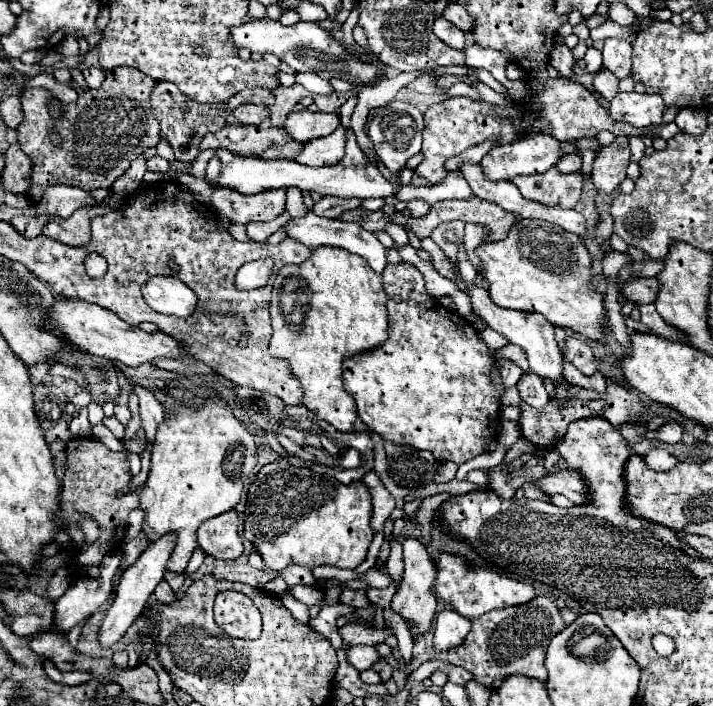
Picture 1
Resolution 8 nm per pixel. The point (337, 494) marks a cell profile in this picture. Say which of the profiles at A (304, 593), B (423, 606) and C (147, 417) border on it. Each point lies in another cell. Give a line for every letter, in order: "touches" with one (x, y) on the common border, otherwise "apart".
A: apart
B: apart
C: apart

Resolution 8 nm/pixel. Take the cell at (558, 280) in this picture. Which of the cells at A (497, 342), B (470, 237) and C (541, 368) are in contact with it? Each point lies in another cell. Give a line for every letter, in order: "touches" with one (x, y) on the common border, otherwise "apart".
A: apart
B: touches (480, 259)
C: touches (519, 311)

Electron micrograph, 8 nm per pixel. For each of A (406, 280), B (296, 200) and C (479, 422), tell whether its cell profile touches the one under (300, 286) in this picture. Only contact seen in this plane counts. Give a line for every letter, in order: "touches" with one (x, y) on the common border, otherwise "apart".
A: touches (383, 288)
B: apart
C: touches (361, 354)

